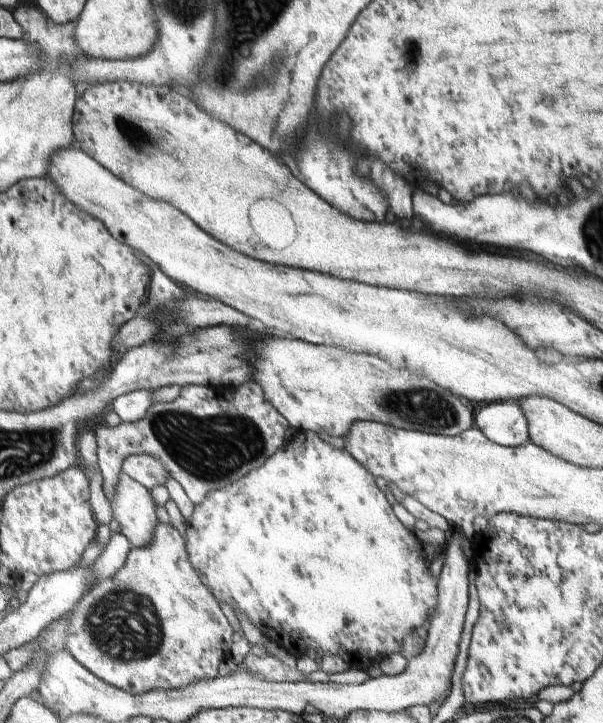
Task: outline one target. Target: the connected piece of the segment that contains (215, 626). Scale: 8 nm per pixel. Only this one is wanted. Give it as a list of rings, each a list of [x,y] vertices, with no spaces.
[[[163,520],[159,522],[156,529],[155,541],[142,546],[142,548],[132,547],[127,557],[127,562],[114,574],[113,578],[106,578],[102,583],[94,586],[89,593],[80,600],[78,606],[66,618],[66,647],[65,650],[71,654],[73,658],[80,658],[80,662],[84,662],[84,666],[88,666],[88,670],[92,670],[92,674],[98,674],[104,678],[105,682],[112,686],[119,687],[121,690],[130,691],[131,694],[143,694],[150,690],[179,690],[194,684],[200,680],[210,680],[217,678],[218,666],[220,662],[226,658],[226,654],[230,654],[230,646],[232,646],[232,628],[226,620],[226,616],[222,614],[218,602],[214,600],[212,592],[204,586],[204,582],[196,576],[196,568],[191,562],[191,556],[186,554],[186,544],[184,537],[171,524],[166,524]]]

